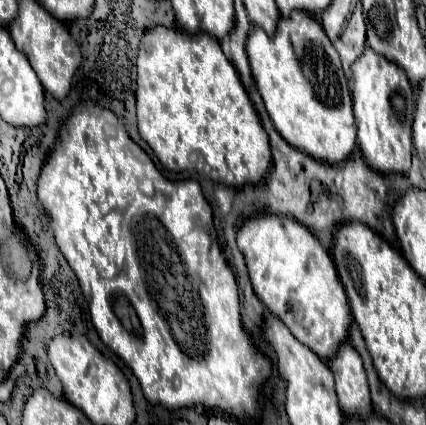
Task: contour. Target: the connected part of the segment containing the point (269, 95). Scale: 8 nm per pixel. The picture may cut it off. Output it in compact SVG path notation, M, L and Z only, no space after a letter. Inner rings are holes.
M289 16L280 18L273 37L268 36L258 26L252 28L252 34L248 34L246 50L258 92L264 100L264 106L276 130L290 146L314 156L316 160L340 164L356 148L356 120L352 114L352 96L348 80L342 70L340 56L336 54L332 42L326 36L320 36L320 46L324 50L324 72L314 70L316 66L314 56L314 62L310 62L312 66L306 64L308 70L304 68L304 72L300 74L302 62L298 64L290 32L292 24Z

